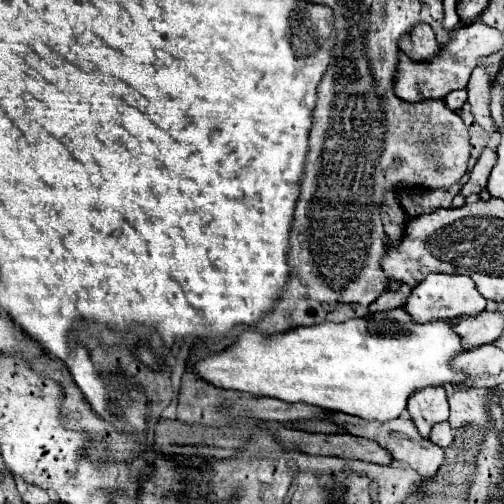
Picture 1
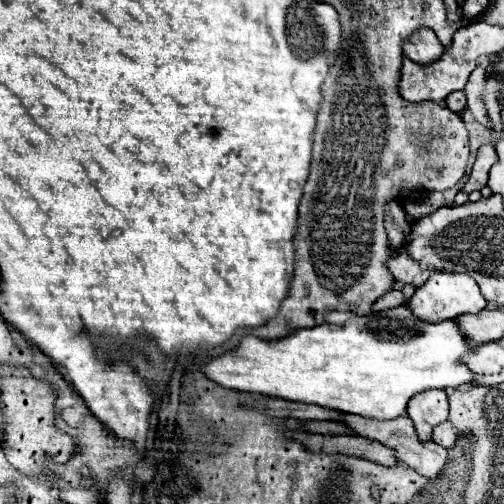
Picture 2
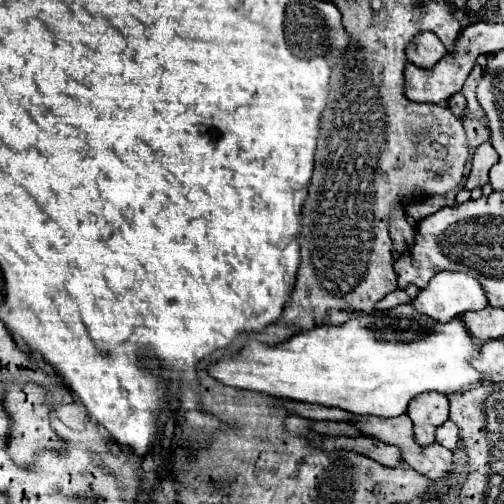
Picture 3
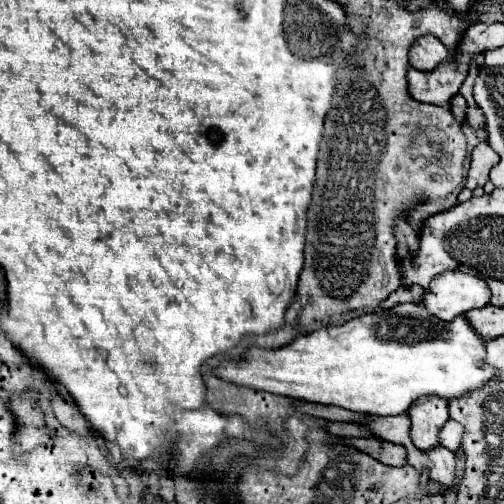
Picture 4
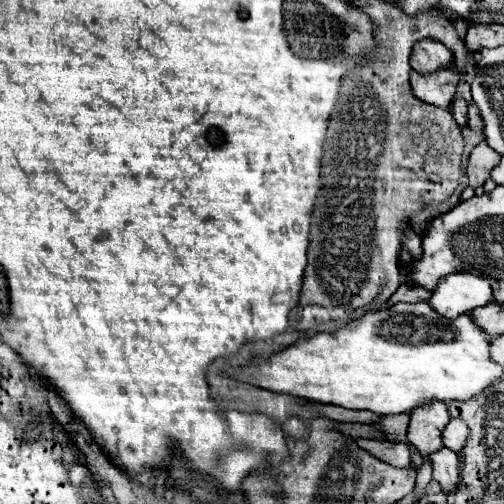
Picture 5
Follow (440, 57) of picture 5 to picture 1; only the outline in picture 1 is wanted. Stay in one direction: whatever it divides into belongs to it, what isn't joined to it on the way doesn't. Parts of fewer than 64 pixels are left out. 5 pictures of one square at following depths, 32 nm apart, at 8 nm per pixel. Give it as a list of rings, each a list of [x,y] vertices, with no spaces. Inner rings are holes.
[[[416,24],[408,34],[400,38],[400,50],[406,52],[412,60],[430,60],[440,50],[432,28],[428,24]]]

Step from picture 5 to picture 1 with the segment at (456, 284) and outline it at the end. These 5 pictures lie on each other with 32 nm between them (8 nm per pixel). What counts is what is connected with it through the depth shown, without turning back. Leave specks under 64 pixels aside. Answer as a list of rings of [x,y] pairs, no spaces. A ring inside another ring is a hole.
[[[430,274],[426,276],[408,296],[404,310],[410,314],[414,322],[430,322],[430,320],[454,320],[460,316],[476,316],[486,308],[486,298],[476,290],[468,276],[460,274]]]

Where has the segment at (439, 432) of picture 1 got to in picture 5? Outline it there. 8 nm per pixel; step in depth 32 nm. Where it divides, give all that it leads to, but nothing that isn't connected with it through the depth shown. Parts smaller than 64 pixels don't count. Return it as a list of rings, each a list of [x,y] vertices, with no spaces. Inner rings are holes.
[[[452,418],[442,432],[442,442],[444,442],[446,448],[450,448],[454,452],[460,452],[464,448],[466,436],[468,436],[468,426],[462,420]]]

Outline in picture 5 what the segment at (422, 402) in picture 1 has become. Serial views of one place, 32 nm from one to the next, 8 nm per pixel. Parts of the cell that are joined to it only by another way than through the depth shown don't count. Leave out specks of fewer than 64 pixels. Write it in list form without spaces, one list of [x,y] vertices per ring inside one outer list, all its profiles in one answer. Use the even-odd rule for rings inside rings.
[[[432,400],[428,404],[416,406],[410,410],[410,426],[408,426],[408,440],[418,448],[422,456],[444,448],[440,442],[440,434],[448,424],[450,414],[444,402]]]

